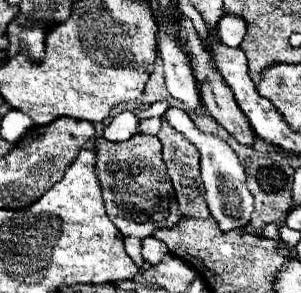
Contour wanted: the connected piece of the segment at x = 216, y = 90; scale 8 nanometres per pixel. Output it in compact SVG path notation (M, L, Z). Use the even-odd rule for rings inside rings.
M185 17L179 19L179 37L181 37L181 43L183 43L183 47L187 49L187 53L193 57L193 63L195 63L195 77L197 77L197 81L201 83L203 105L207 107L207 111L211 113L211 117L215 117L215 121L217 121L219 125L223 125L223 129L227 129L241 145L251 147L253 141L255 141L255 133L253 133L253 129L251 129L251 123L247 121L247 117L245 117L243 111L239 109L239 105L237 105L237 101L235 101L231 89L227 89L227 85L223 85L221 75L213 69L213 65L211 65L211 61L209 61L209 55L207 55L207 51L203 49L201 41L199 41L199 37L197 37L195 33L197 33L197 31L195 31L195 27L193 27L193 23L191 23L189 19L185 19Z

